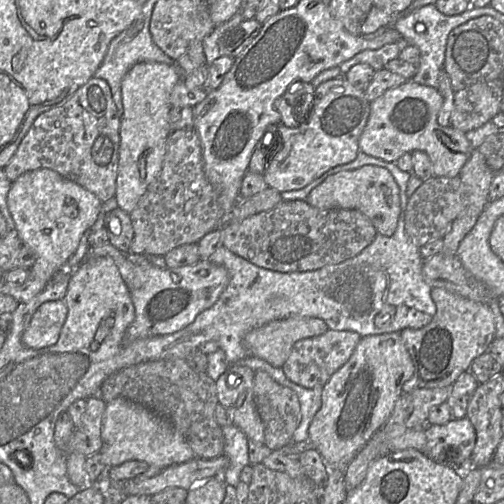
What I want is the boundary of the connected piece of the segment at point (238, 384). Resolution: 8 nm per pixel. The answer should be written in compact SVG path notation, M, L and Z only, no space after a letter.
M229 365L216 381L218 402L231 418L232 425L243 431L249 440L264 443L264 426L253 399L254 371L242 365Z

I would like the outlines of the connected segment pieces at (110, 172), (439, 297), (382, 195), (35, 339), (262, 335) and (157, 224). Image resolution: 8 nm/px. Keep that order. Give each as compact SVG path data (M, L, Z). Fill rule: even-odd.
M92 77L67 101L41 113L3 168L14 182L27 171L50 169L93 193L102 203L115 197L118 174L120 117L109 85Z
M437 287L431 289L431 298L436 305L433 319L421 329L400 331L414 364L414 373L402 385L402 393L453 385L462 373L469 371L475 358L488 351L495 339L495 322L488 303L473 301Z
M365 165L327 177L312 189L306 202L318 209L357 210L369 218L377 233L386 237L395 233L401 210L399 186L394 177L386 168L375 165Z
M63 300L41 304L22 334L23 345L31 349L54 345L59 339L67 312L67 306Z
M290 317L249 331L243 344L248 356L258 357L281 368L296 342L320 336L328 329L326 323L318 318Z
M194 128L172 131L160 173L129 214L134 231L130 252L146 256L164 256L182 245L197 244L205 235L215 230L218 220L224 214L225 211L218 203L218 193L204 173L202 145L197 132Z

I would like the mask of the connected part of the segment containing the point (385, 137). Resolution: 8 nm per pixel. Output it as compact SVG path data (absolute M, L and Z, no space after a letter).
M406 80L402 85L386 90L370 103L369 117L359 137L359 150L371 157L395 163L402 155L425 152L432 164L434 177L459 176L473 148L466 134L453 127L440 126L437 121L442 97L436 88Z

